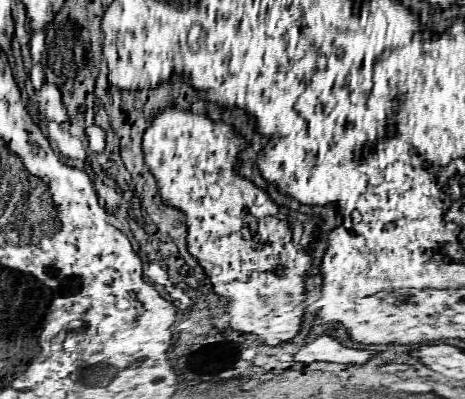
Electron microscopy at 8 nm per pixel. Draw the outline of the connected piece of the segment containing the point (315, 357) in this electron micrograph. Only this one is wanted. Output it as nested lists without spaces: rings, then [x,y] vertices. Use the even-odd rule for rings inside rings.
[[[321,335],[315,341],[311,341],[309,345],[301,347],[295,353],[295,361],[299,363],[311,363],[311,361],[333,361],[333,363],[365,363],[373,353],[371,351],[361,351],[361,349],[349,349],[343,347],[341,343],[337,343],[333,337],[329,335]]]

